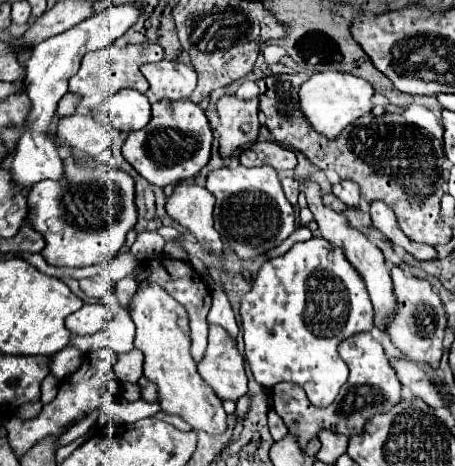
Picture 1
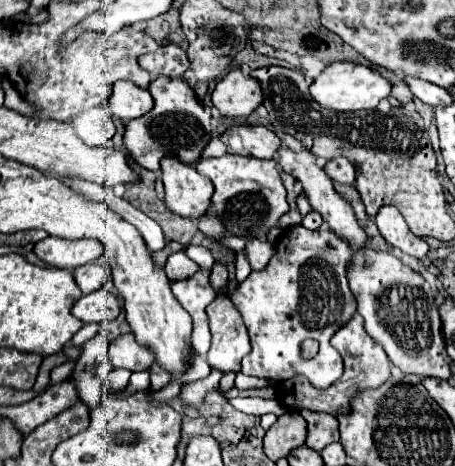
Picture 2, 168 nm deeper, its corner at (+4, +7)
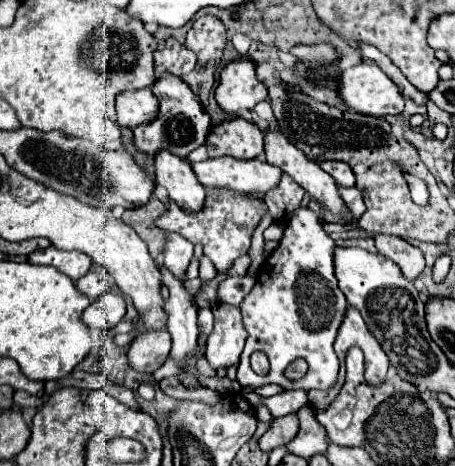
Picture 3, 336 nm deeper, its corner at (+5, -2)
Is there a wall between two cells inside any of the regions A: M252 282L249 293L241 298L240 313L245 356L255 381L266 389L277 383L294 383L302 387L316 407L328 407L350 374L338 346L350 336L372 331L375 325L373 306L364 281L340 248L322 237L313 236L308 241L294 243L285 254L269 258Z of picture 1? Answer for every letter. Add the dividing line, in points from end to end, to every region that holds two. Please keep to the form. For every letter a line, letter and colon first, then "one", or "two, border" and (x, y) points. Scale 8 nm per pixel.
A: one

